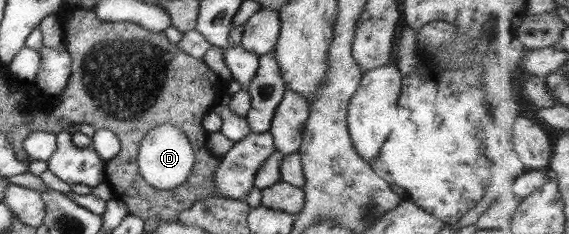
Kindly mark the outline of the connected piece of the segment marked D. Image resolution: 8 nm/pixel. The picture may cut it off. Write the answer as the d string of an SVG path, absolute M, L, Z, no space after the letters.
M162 124L152 128L141 140L137 151L139 174L146 184L159 190L172 190L181 186L194 167L194 152L191 143L179 127Z

